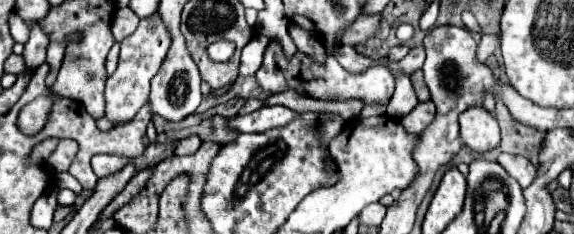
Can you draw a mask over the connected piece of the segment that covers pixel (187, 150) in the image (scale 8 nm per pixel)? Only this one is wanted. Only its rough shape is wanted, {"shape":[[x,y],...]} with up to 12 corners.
{"shape":[[198,135],[182,137],[174,143],[172,157],[192,155],[202,145]]}

